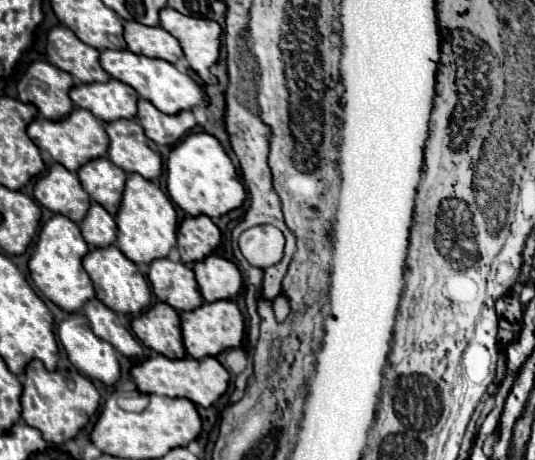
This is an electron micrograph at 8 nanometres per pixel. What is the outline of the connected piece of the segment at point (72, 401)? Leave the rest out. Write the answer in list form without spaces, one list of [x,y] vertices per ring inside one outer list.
[[[33,360],[23,374],[23,396],[21,396],[21,418],[37,428],[47,442],[63,444],[73,440],[89,422],[99,408],[99,392],[93,382],[75,370],[49,372],[43,362]]]

